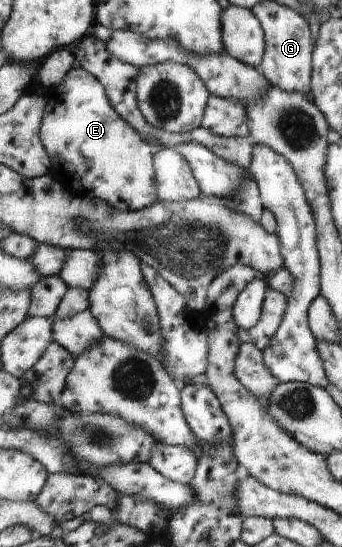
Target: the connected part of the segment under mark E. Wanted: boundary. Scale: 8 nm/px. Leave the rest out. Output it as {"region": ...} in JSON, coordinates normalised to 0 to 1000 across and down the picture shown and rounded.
{"region":[[[231,121],[213,122],[187,139],[181,154],[155,163],[146,177],[152,183],[140,185],[140,201],[126,208],[129,241],[117,241],[117,249],[129,249],[129,265],[149,289],[152,311],[143,316],[161,329],[211,355],[269,355],[357,386],[409,386],[462,369],[450,271],[351,212],[304,157],[263,132]]]}

